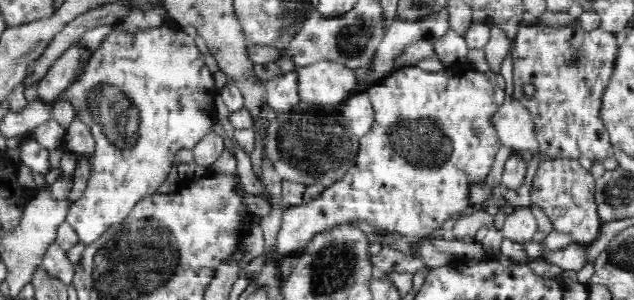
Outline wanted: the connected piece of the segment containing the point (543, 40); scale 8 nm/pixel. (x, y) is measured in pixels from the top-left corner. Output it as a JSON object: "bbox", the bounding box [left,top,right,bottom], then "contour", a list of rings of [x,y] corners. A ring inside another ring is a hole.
{"bbox":[508,20,617,163],"contour":[[[577,20],[565,27],[543,27],[538,23],[517,27],[517,32],[510,40],[508,54],[513,62],[513,92],[514,95],[525,103],[531,111],[535,121],[540,155],[546,159],[571,158],[578,159],[583,155],[592,163],[603,162],[610,156],[610,134],[602,120],[602,98],[606,86],[610,82],[615,67],[615,48],[617,47],[616,35],[605,32],[603,29],[587,32],[581,29]],[[523,84],[534,84],[537,94],[534,99],[523,97]]]}

